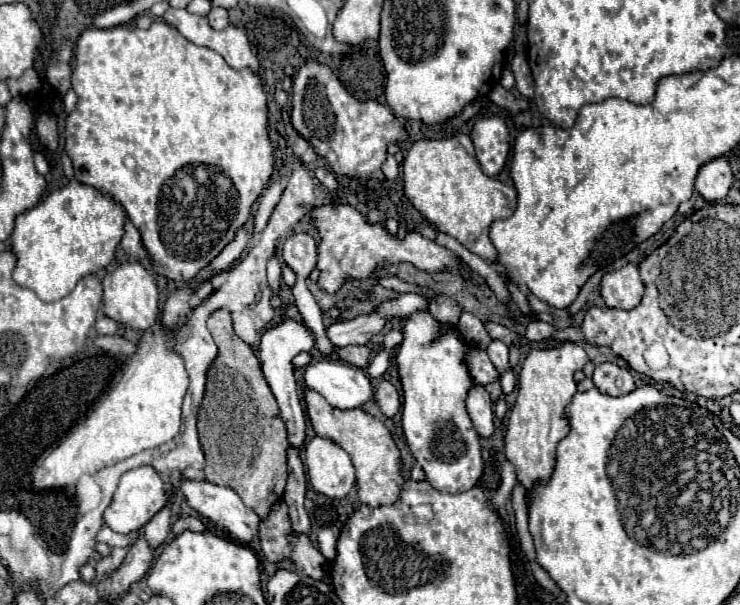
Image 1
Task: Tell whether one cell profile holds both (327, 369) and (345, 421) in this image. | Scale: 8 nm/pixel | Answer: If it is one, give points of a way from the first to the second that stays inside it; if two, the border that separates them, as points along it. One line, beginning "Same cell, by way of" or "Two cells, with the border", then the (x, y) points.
Two cells, with the border (305, 388), (315, 390), (318, 394), (321, 394), (332, 408), (338, 408), (338, 410), (343, 411), (362, 409)

